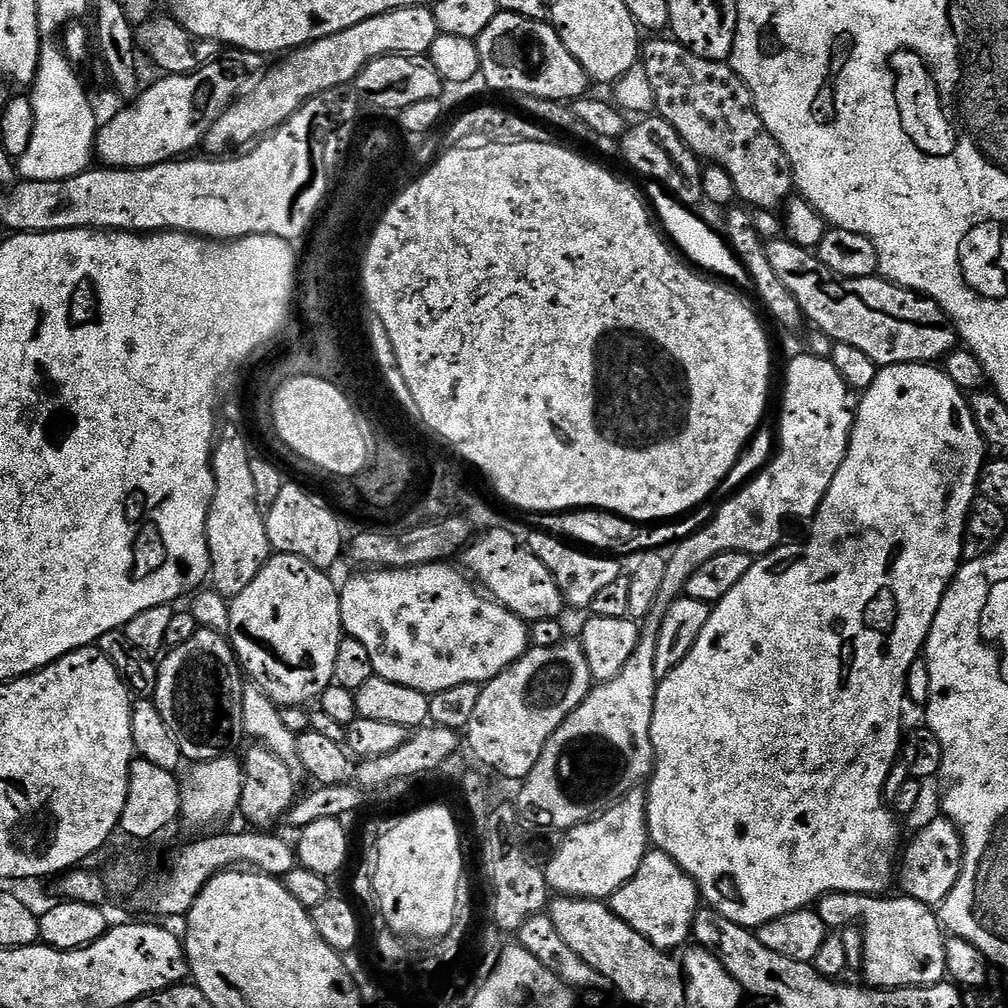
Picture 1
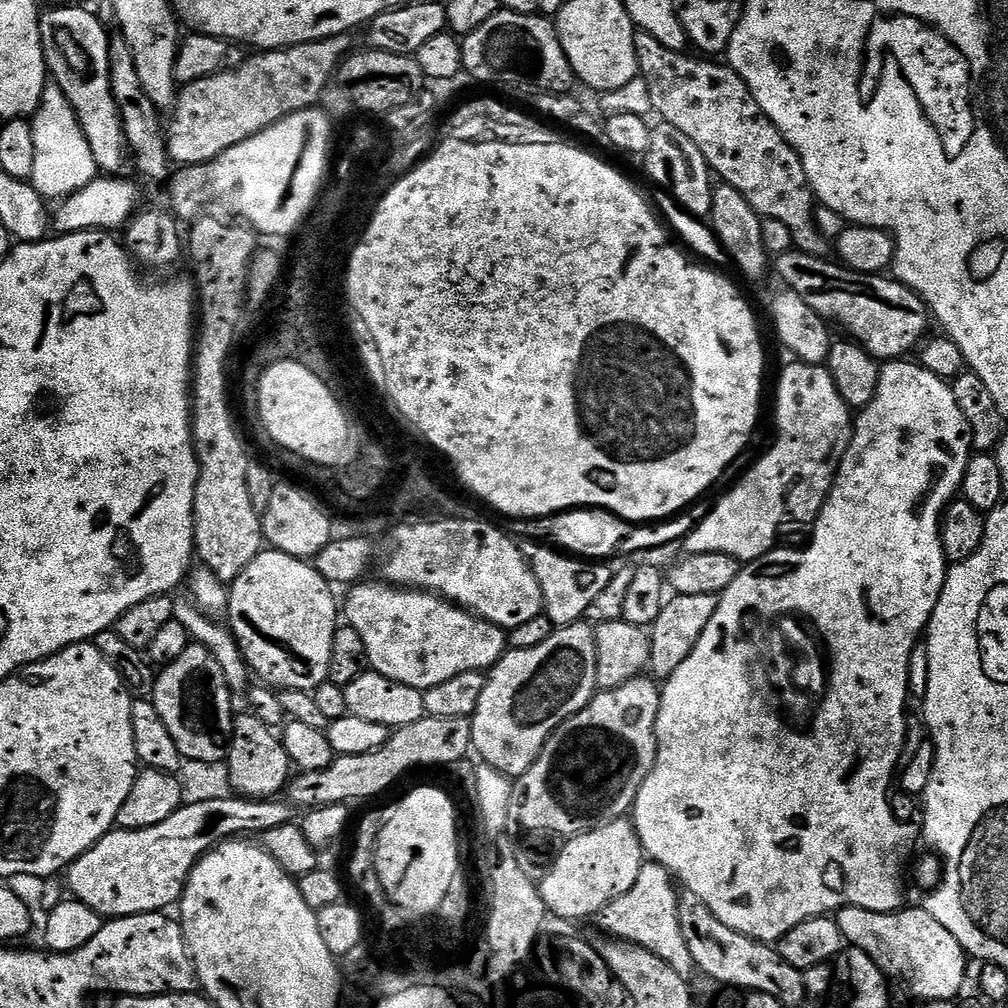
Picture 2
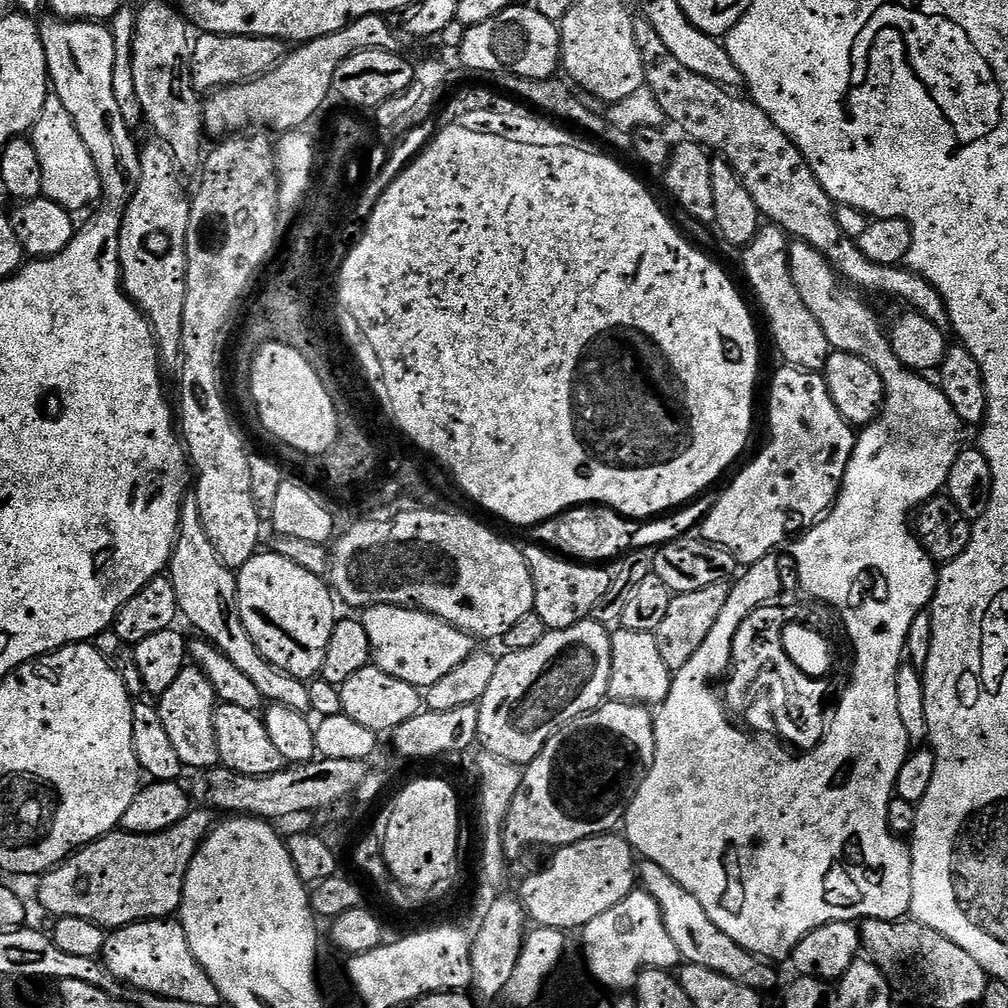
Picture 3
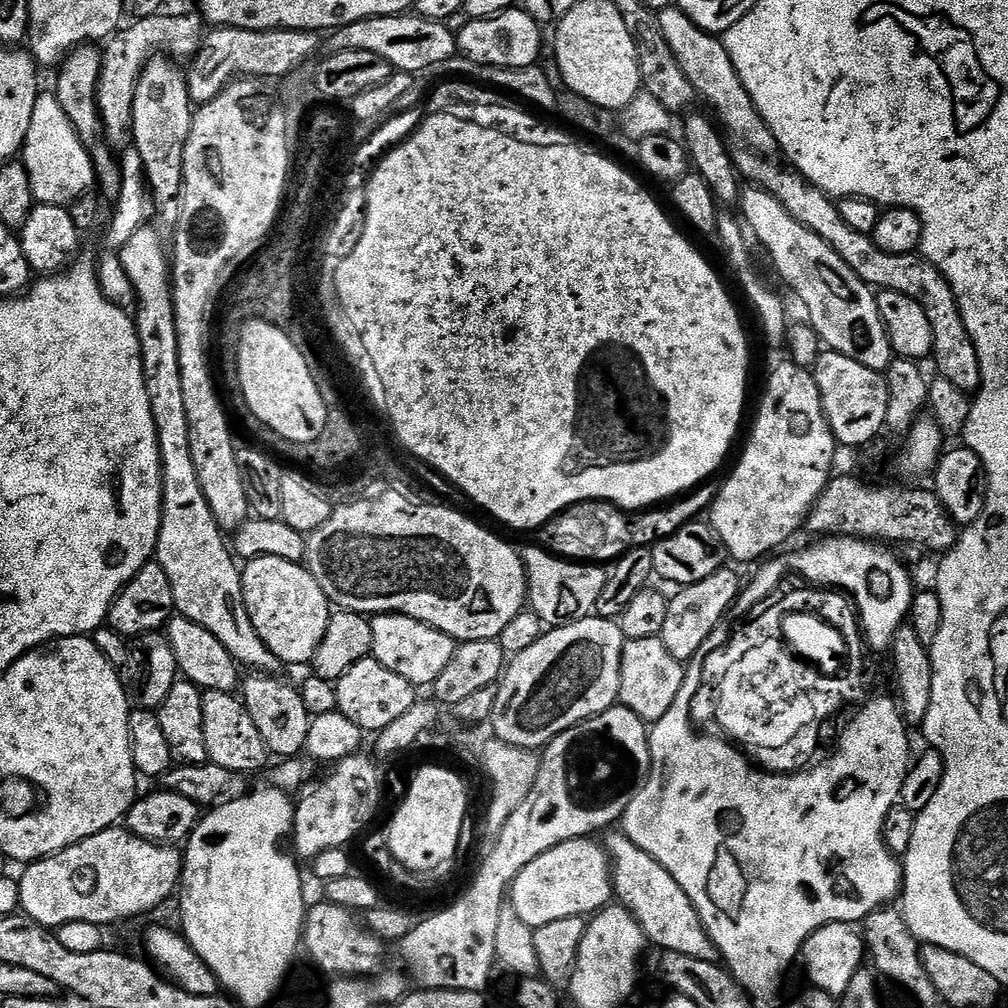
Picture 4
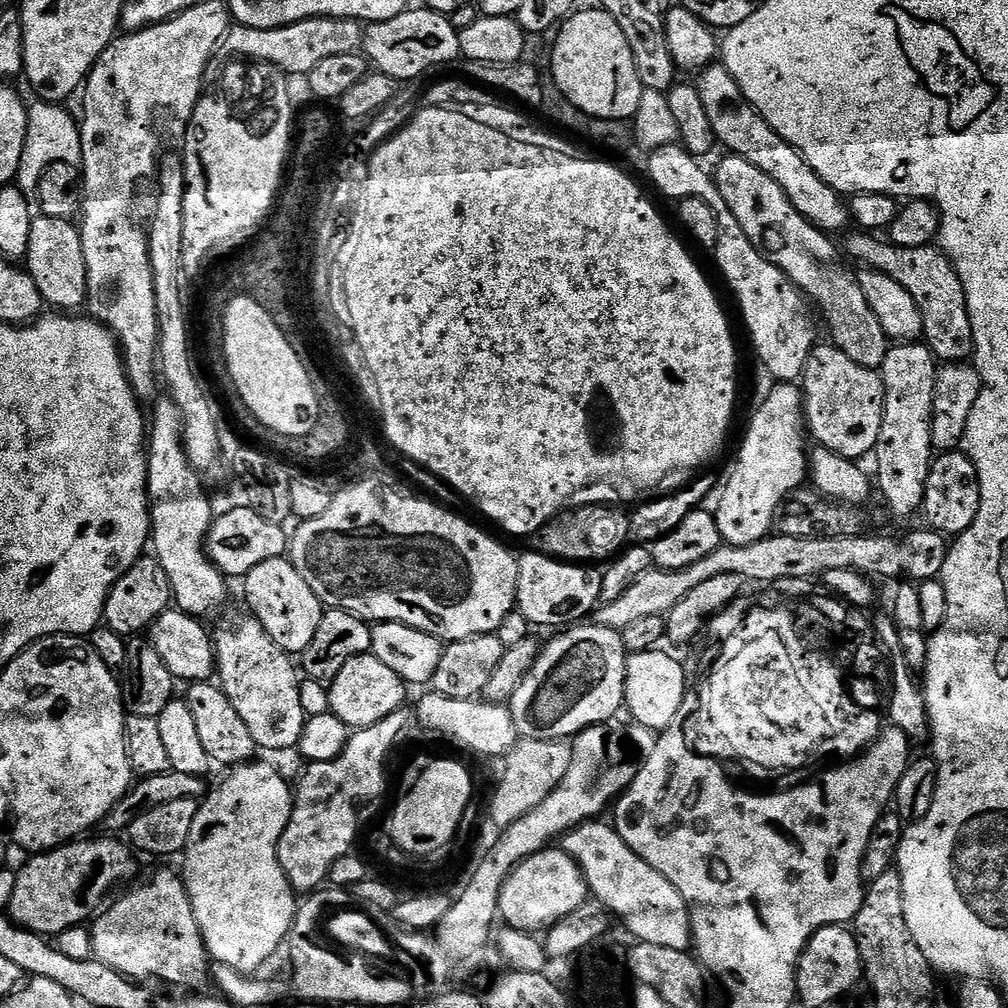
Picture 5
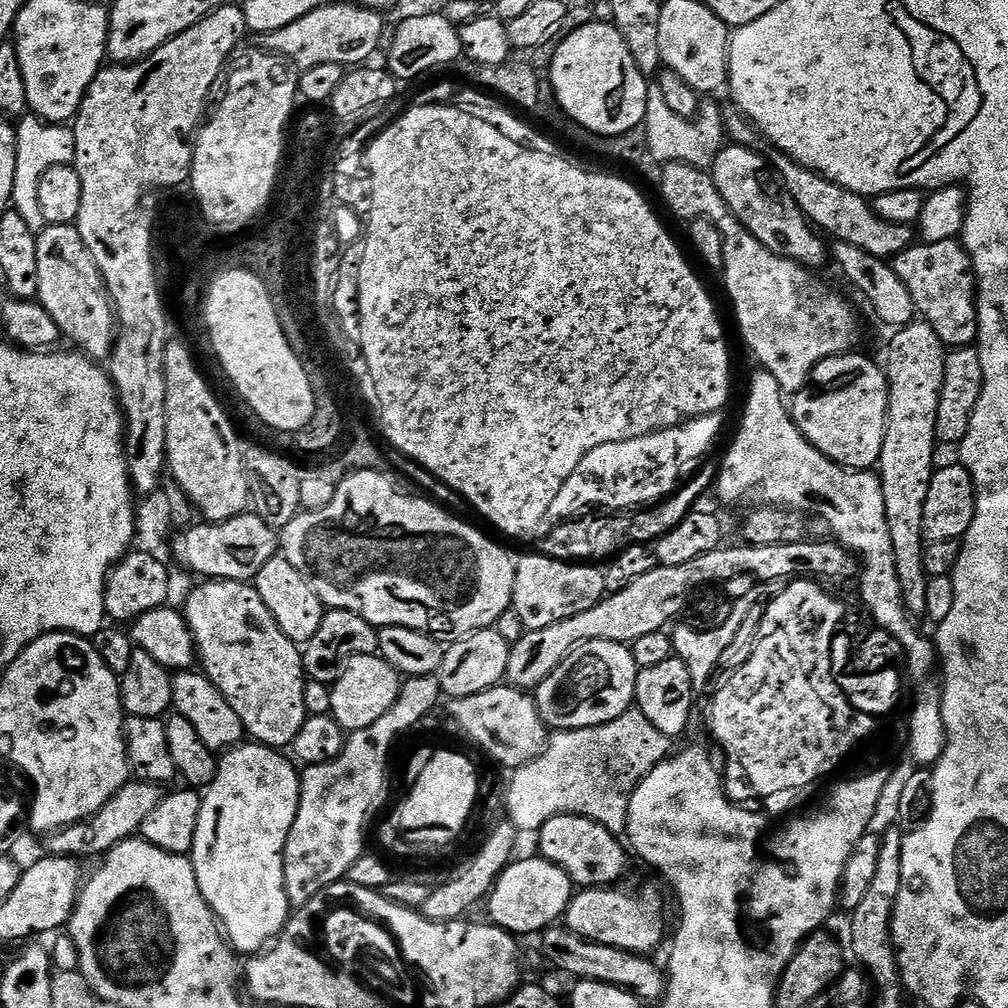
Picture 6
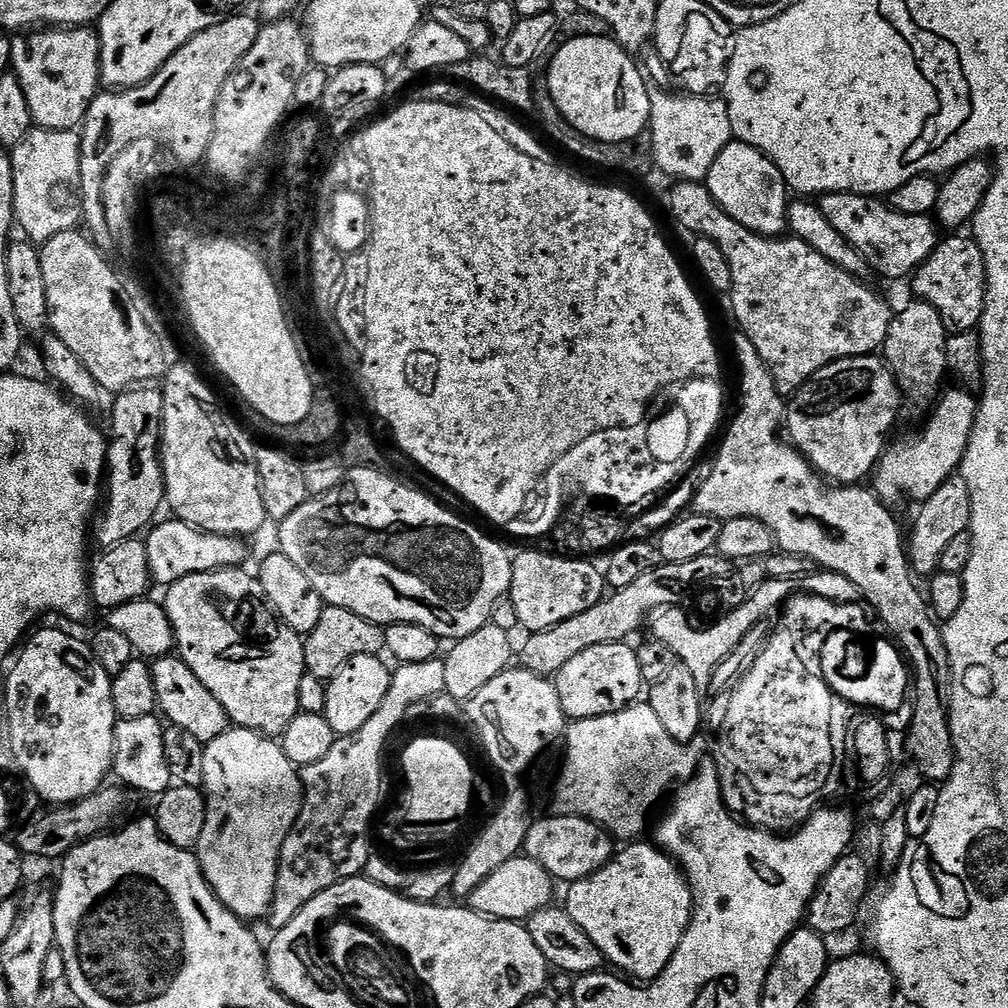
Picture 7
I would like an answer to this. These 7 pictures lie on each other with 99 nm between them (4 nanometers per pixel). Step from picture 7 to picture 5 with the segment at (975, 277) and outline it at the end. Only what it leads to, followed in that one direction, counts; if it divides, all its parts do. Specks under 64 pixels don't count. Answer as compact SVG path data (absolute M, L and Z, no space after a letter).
M863 230L849 231L844 238L842 252L849 261L857 260L857 265L890 274L890 278L914 298L918 310L922 310L923 343L935 354L937 361L963 364L973 359L976 343L966 306L966 290L962 290L962 278L958 278L945 252L936 246L898 246L887 238Z

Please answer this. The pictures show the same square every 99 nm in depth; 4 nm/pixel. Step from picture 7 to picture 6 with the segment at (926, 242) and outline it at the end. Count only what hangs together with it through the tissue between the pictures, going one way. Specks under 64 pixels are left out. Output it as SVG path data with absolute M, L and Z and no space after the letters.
M773 151L771 155L770 163L785 190L794 198L798 210L802 210L808 223L825 237L832 236L833 241L850 242L850 246L858 246L858 250L866 250L866 254L885 258L897 256L914 243L914 232L909 225L882 222L865 197L830 182L814 170L803 168L798 161L791 160L783 152Z

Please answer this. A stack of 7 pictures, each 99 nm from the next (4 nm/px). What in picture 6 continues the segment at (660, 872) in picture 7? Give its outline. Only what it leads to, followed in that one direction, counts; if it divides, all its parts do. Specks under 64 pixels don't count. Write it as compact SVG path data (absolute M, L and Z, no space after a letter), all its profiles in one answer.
M597 886L577 891L568 904L566 913L567 927L585 936L588 940L597 940L614 948L624 948L627 952L652 954L652 951L664 940L664 900L656 888L644 888L640 897L627 896L620 886Z

